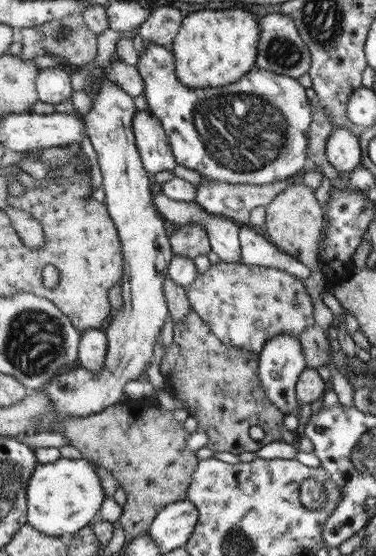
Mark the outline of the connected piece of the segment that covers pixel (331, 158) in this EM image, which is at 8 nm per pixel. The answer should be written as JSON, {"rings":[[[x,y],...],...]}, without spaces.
{"rings":[[[336,127],[326,138],[325,156],[337,172],[349,172],[360,162],[358,138],[350,130]]]}

